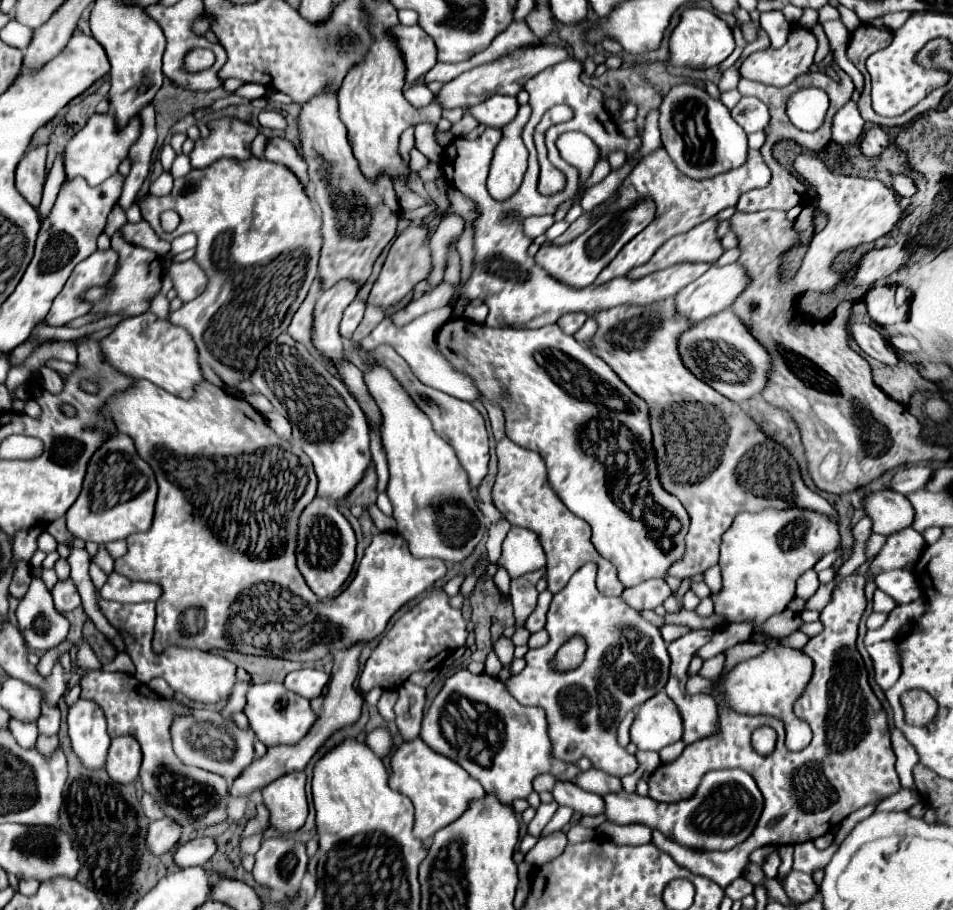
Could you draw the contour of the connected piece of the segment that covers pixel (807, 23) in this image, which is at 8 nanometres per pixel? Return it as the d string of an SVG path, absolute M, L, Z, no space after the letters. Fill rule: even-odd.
M805 10L805 14L801 16L801 20L797 24L793 24L793 28L805 28L811 30L817 24L817 12L815 10Z

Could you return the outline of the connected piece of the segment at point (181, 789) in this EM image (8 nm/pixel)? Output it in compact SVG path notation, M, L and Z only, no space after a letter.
M81 640L79 648L77 648L77 660L75 660L75 664L83 670L83 676L81 676L81 698L95 702L103 710L103 714L107 718L107 732L109 732L109 736L111 738L133 736L141 744L143 764L141 764L141 770L139 770L139 778L141 778L143 790L147 794L155 796L155 802L161 806L161 810L165 812L165 816L171 818L171 820L175 820L181 826L191 826L195 830L205 830L205 828L211 828L211 826L217 826L217 824L225 822L227 820L227 802L229 802L229 782L223 776L219 776L219 774L201 770L197 766L183 764L177 758L177 754L173 750L173 744L171 744L171 726L173 726L173 720L177 716L189 716L193 710L189 706L183 708L181 704L177 704L173 700L167 700L163 696L153 694L143 682L139 682L131 674L103 672L101 670L101 662L95 656L95 652L91 650L91 646L87 644L87 640Z

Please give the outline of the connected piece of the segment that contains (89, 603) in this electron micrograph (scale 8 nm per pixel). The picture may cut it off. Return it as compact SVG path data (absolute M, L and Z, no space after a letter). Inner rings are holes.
M71 540L67 546L69 546L69 552L71 552L69 558L67 558L67 562L69 562L69 566L71 566L71 578L73 578L73 582L77 584L79 594L83 596L81 600L83 600L83 608L85 608L87 616L95 622L97 630L103 632L103 634L115 644L115 648L117 648L119 652L123 652L123 640L119 638L117 630L115 630L113 626L109 626L109 622L105 620L105 616L103 616L103 614L99 612L99 608L97 608L95 588L93 588L93 582L89 580L89 572L87 572L87 570L89 570L89 564L91 564L87 550L77 550L77 548L73 548L73 540Z

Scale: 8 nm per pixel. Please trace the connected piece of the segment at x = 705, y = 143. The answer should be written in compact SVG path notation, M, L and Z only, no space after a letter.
M675 84L659 106L661 140L677 168L695 180L713 178L729 168L737 168L747 156L747 134L735 124L729 108L711 98L705 88L695 84Z

